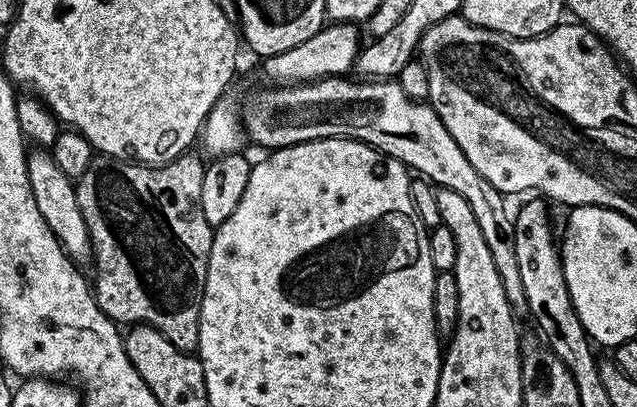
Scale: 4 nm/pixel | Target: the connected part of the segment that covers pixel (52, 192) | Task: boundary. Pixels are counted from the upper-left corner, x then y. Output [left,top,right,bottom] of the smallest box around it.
[27,150,93,266]

